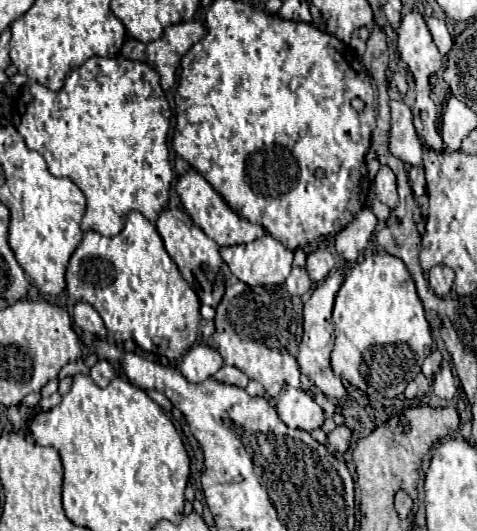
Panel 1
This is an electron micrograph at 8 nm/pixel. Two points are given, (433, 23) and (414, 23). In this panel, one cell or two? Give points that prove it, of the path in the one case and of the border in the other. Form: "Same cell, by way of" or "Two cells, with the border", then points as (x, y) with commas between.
Two cells, with the border (426, 20), (425, 22), (427, 23), (430, 33), (432, 34), (434, 43), (436, 44), (436, 47), (438, 48), (440, 55), (444, 58)

